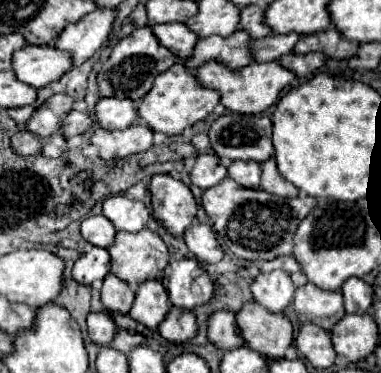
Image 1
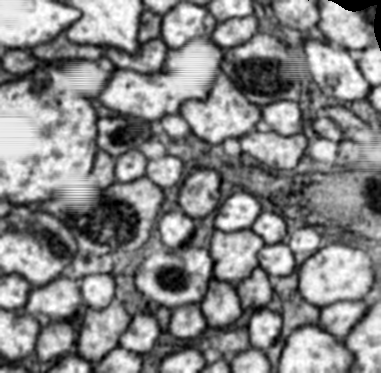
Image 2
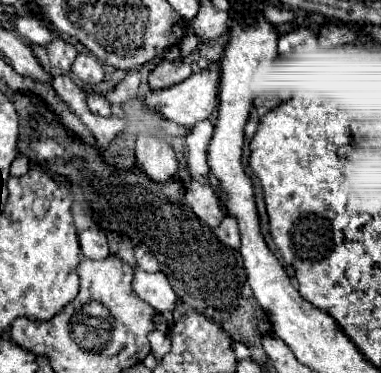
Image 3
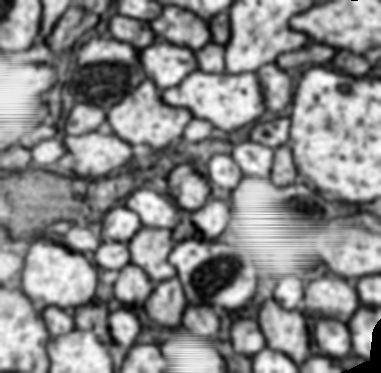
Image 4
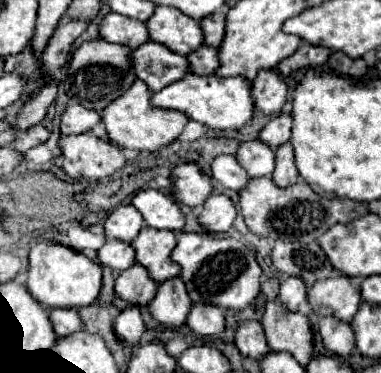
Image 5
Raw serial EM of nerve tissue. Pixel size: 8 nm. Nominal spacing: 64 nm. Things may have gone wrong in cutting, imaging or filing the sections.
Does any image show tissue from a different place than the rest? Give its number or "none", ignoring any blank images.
3

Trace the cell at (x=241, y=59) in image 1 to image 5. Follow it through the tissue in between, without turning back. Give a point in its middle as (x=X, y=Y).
(x=155, y=64)

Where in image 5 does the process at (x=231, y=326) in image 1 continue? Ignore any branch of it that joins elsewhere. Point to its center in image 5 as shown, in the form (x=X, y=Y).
(x=250, y=339)

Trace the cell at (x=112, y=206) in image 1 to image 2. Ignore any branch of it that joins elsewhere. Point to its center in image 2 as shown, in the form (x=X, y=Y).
(x=237, y=213)

